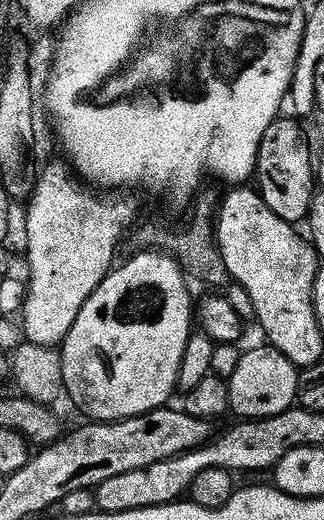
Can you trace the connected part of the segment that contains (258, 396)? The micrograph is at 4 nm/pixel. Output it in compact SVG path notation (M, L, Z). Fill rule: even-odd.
M263 345L252 347L243 352L238 361L238 369L228 378L228 392L230 393L230 408L237 411L237 416L244 419L265 419L271 415L282 413L293 406L296 397L295 363L292 363L277 347Z

